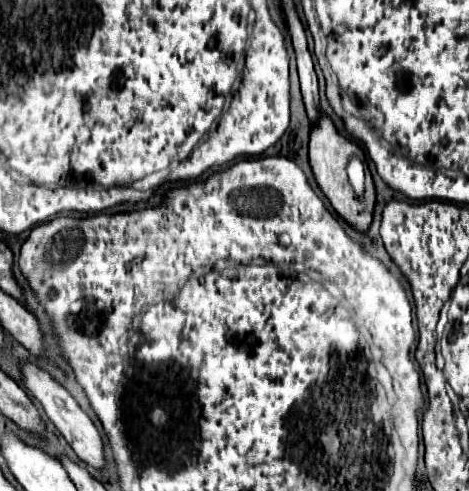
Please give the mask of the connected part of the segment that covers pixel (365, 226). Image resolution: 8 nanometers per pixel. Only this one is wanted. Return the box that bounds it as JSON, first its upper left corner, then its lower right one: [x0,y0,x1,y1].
[310,115,376,233]

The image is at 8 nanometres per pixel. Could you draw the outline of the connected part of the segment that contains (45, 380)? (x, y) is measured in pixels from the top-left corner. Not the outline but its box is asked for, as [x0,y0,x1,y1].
[22,363,106,471]

